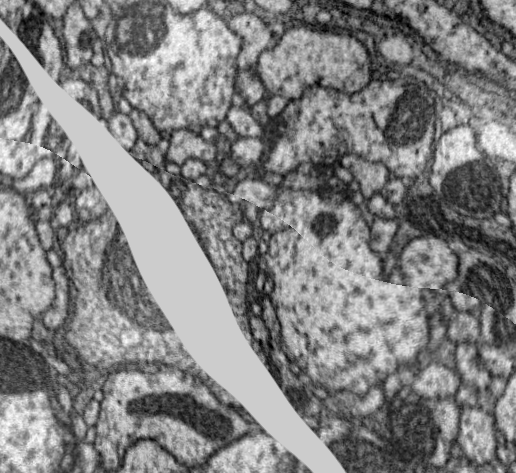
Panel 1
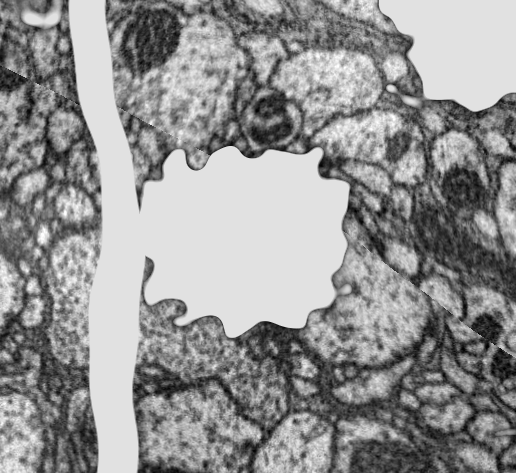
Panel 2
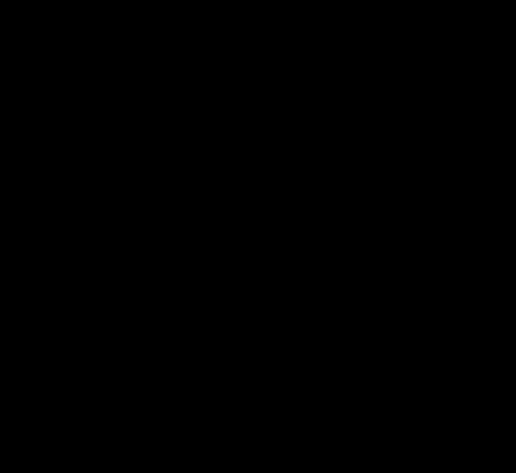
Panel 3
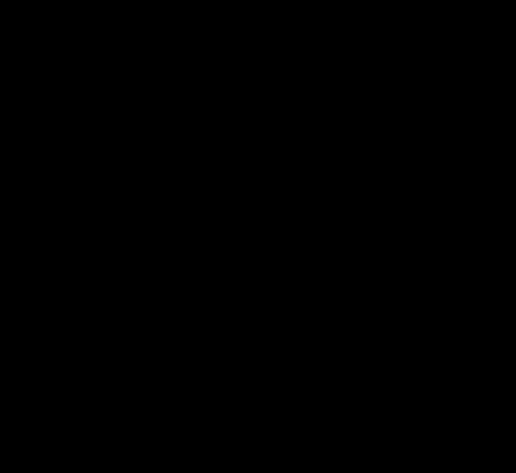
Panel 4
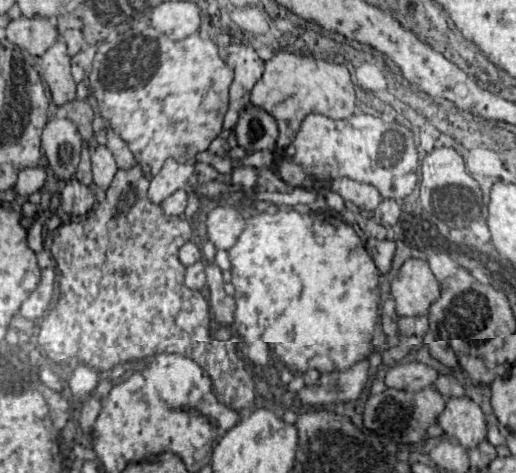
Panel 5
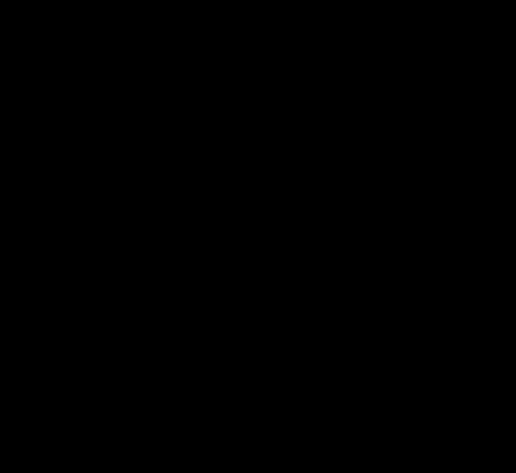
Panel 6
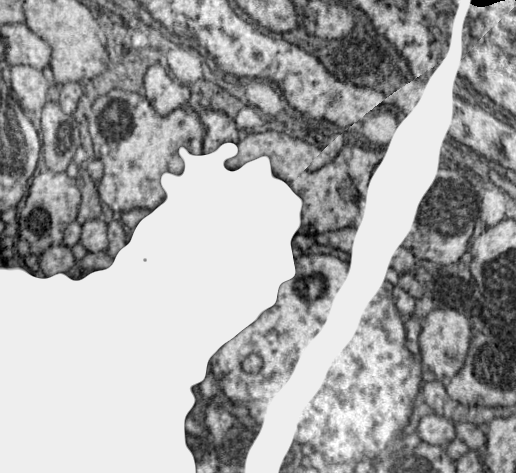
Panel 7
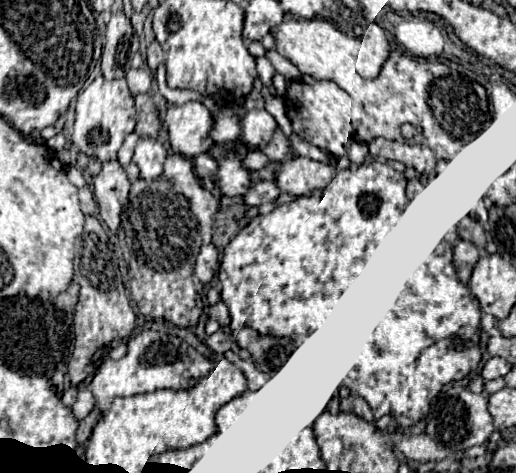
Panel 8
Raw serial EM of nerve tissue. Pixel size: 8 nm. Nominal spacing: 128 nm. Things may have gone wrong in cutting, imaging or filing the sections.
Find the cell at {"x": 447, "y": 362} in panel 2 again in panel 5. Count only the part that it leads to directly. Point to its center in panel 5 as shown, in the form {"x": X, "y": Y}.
{"x": 389, "y": 318}

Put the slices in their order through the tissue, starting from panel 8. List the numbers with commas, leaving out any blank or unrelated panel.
8, 7, 1, 5, 2

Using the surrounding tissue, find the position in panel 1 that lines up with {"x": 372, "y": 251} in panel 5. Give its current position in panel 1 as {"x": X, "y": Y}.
{"x": 375, "y": 233}

